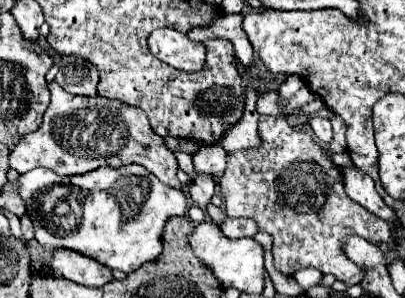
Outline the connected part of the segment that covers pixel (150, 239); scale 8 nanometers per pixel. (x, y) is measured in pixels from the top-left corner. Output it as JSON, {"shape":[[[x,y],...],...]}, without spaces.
{"shape":[[[124,165],[124,167],[118,167],[118,169],[112,169],[112,167],[100,167],[100,169],[94,169],[92,173],[84,173],[84,175],[72,175],[72,177],[58,177],[56,173],[52,173],[50,169],[34,169],[26,175],[20,175],[20,195],[22,199],[26,201],[26,207],[28,207],[28,215],[32,217],[34,221],[34,229],[36,229],[36,241],[48,249],[72,249],[72,251],[80,251],[92,259],[96,259],[98,263],[110,267],[110,269],[118,269],[118,271],[124,271],[124,273],[132,273],[136,271],[142,263],[148,263],[148,261],[154,261],[160,253],[162,253],[162,231],[164,231],[164,225],[170,217],[176,217],[176,215],[184,215],[186,213],[186,195],[182,189],[176,189],[176,187],[170,187],[170,185],[164,185],[162,181],[158,181],[152,173],[148,173],[144,167],[140,165]]]}

